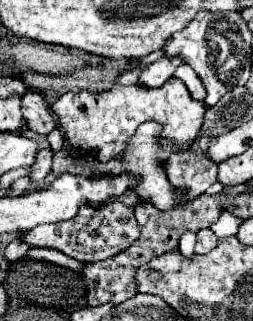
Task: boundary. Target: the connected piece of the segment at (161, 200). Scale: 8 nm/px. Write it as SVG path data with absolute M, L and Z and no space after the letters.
M148 121L139 126L136 133L129 139L119 162L123 166L123 172L129 174L129 176L135 176L137 178L137 184L133 186L133 192L141 198L141 200L147 200L151 202L155 208L159 210L175 210L175 208L181 208L185 206L189 200L187 200L187 188L177 188L169 182L167 178L167 172L165 172L165 164L161 160L161 152L163 152L162 138L158 136L162 126L154 121Z

